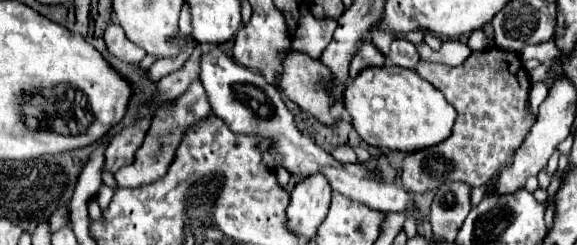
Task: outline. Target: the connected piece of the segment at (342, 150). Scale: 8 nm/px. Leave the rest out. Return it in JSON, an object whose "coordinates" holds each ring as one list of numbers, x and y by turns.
{"coordinates":[[336,146,336,148,332,148,332,152,330,152,338,162,356,162,356,154,354,154,354,150,352,148,348,148,348,146]]}

